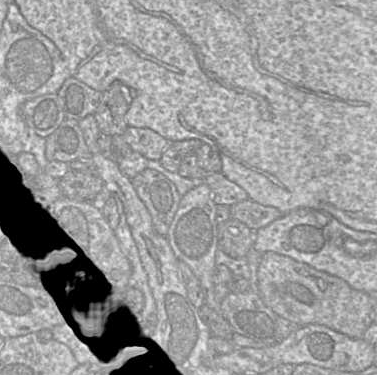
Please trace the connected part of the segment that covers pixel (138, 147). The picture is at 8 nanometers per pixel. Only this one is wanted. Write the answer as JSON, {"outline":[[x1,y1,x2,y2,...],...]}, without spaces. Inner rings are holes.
{"outline":[[128,126,122,137,132,151,154,161,159,161,164,150,170,145,170,141,150,128]]}

